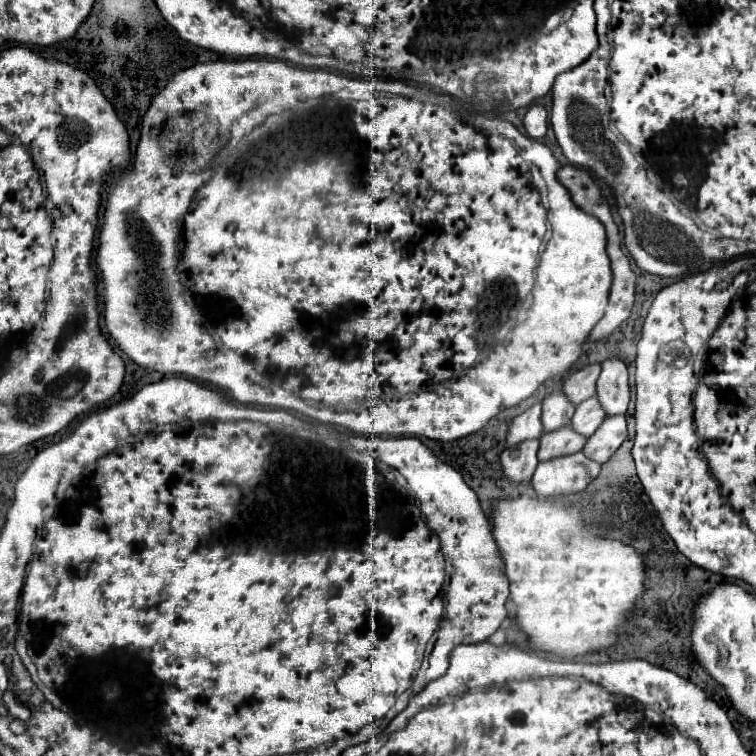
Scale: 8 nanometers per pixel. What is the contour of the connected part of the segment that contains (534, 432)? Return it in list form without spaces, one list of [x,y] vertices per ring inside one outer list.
[[[534,403],[522,415],[514,417],[512,425],[508,429],[508,445],[516,445],[520,441],[540,437],[544,433],[540,413],[542,413],[542,403]]]

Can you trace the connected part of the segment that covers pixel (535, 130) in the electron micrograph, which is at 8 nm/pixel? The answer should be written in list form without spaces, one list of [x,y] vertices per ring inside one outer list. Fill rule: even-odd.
[[[534,103],[534,105],[528,107],[528,113],[524,117],[524,127],[526,127],[526,133],[532,139],[540,139],[540,137],[546,135],[548,113],[546,113],[546,109],[540,103]]]

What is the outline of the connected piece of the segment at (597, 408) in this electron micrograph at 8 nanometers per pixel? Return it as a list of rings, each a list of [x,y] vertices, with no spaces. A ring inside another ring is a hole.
[[[590,397],[576,407],[576,413],[572,417],[572,427],[574,427],[574,431],[582,433],[584,437],[590,437],[600,427],[604,417],[606,417],[606,413],[604,413],[598,397]]]

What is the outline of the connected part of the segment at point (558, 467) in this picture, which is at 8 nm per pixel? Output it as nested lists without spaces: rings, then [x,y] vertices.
[[[578,451],[574,455],[540,461],[532,485],[540,497],[558,497],[582,491],[598,473],[600,465]]]

